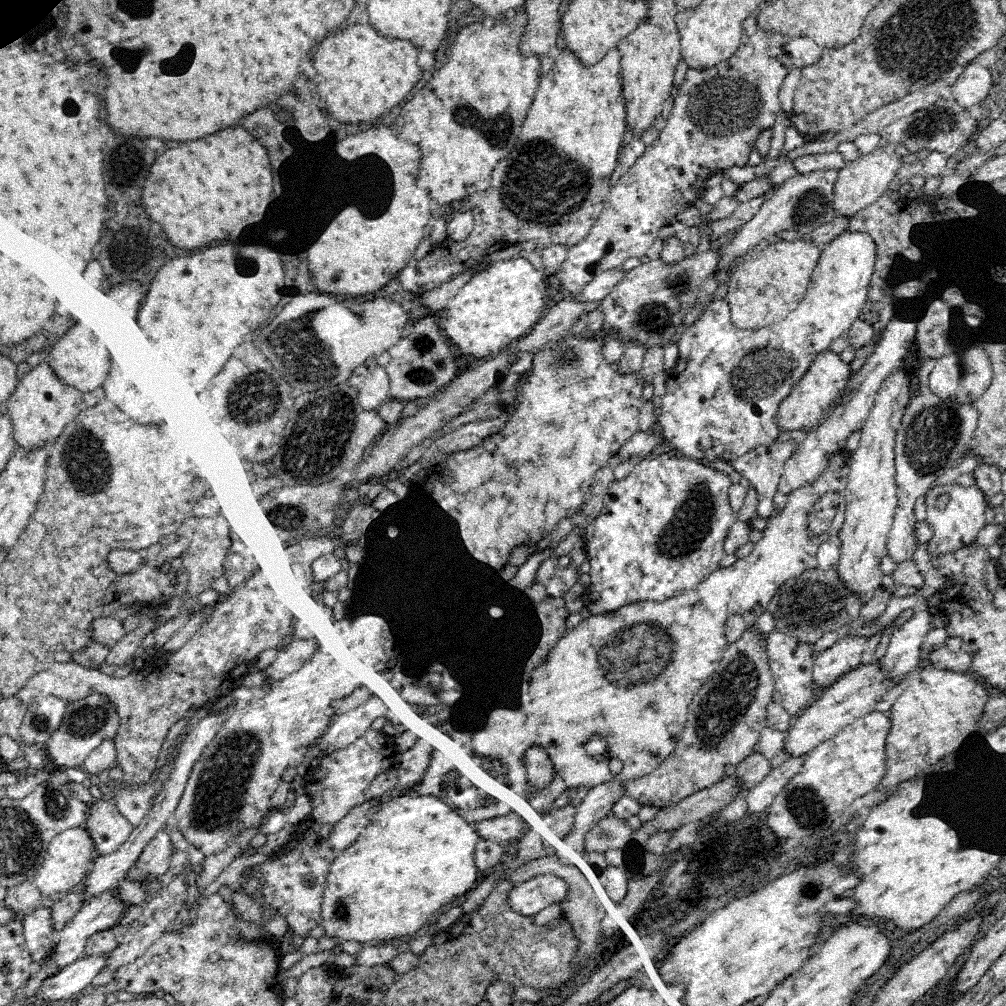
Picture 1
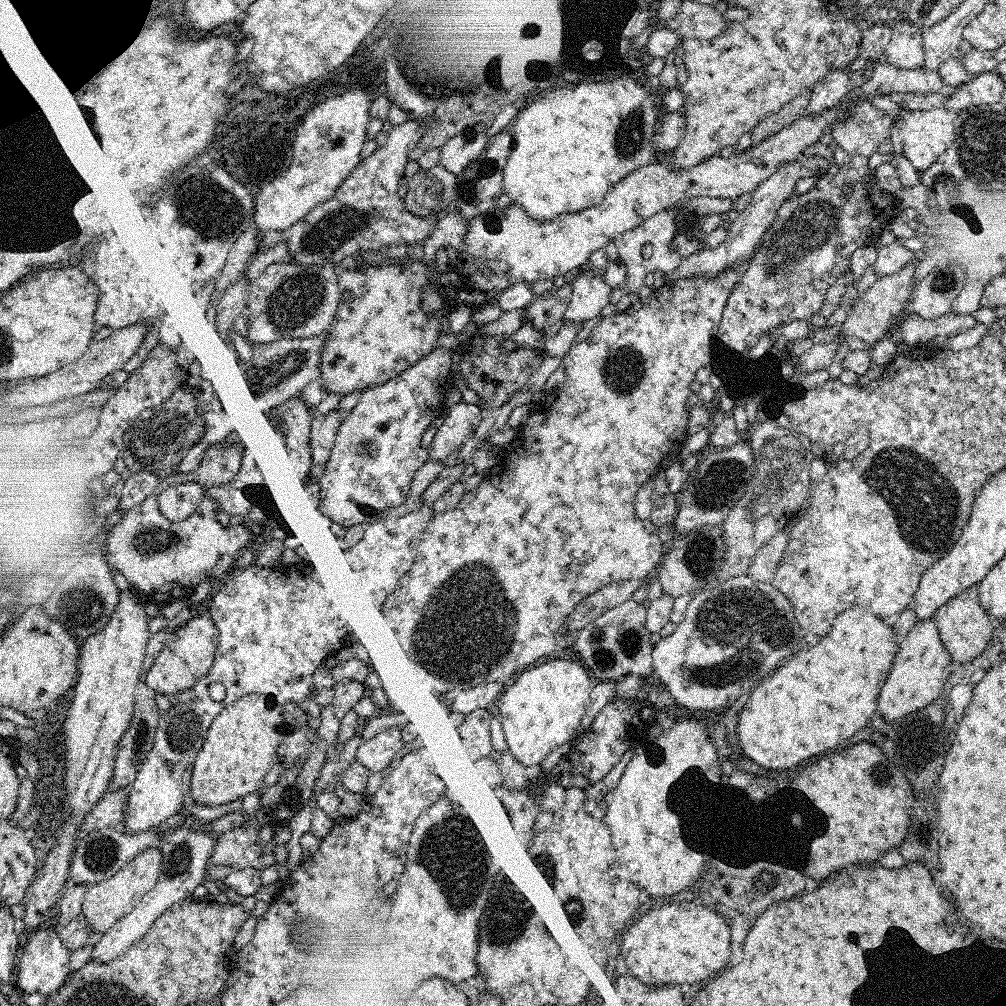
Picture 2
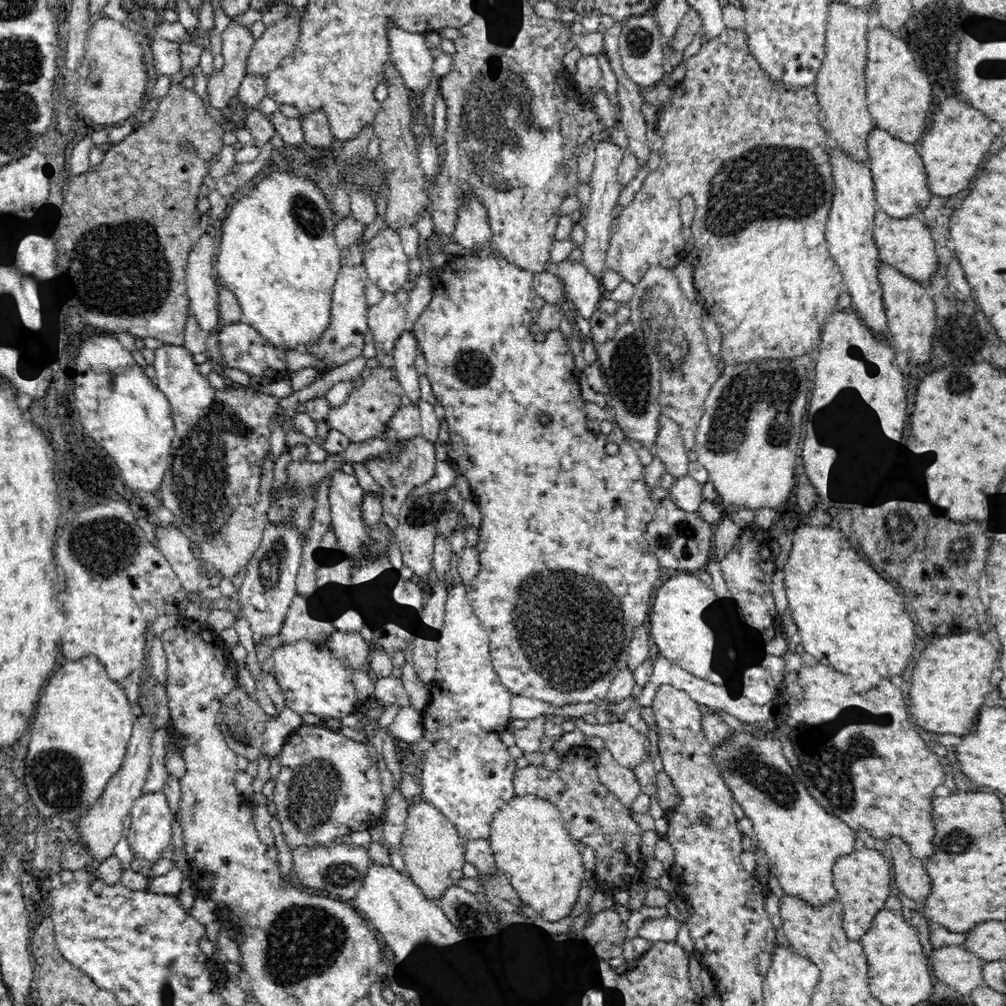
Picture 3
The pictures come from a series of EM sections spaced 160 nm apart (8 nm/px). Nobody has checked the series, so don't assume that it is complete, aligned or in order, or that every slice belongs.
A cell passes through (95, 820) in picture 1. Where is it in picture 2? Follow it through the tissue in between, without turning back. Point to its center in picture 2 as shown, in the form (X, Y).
(866, 131)

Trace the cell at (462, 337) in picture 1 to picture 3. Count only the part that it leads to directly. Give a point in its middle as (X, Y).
(689, 627)

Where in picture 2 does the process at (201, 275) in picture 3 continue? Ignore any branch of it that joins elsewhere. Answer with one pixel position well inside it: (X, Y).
(458, 154)

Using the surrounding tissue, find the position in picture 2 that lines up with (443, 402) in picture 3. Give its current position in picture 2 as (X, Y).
(573, 369)

